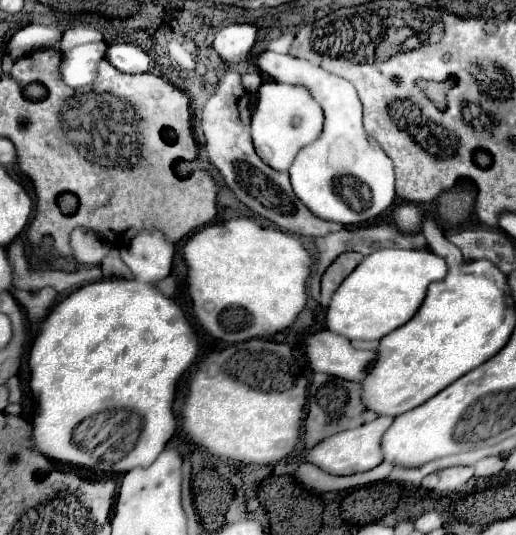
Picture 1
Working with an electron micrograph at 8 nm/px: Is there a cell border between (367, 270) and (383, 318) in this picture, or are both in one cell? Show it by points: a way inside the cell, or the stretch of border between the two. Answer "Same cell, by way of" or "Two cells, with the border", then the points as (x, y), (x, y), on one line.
Same cell, by way of (376, 294)

